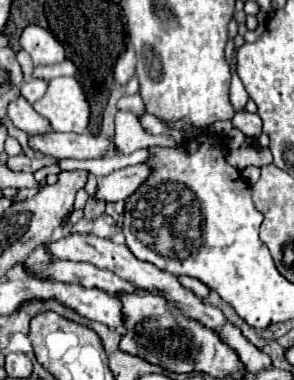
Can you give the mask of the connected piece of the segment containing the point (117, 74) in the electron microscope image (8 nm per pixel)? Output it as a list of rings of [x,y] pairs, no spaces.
[[[128,47],[122,53],[122,57],[116,61],[116,67],[114,67],[114,83],[126,85],[134,77],[134,71],[136,71],[136,55],[134,55],[134,49]]]

